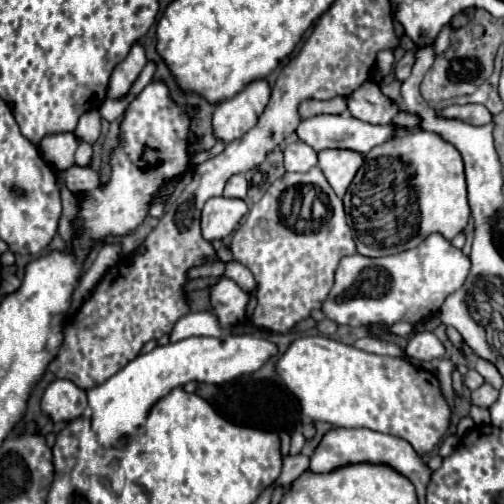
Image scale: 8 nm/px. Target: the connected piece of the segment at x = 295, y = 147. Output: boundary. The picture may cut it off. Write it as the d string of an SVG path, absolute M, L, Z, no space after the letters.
M303 141L291 143L283 149L283 165L287 171L305 173L313 165L317 165L317 153L313 149L309 149L309 145L305 145Z

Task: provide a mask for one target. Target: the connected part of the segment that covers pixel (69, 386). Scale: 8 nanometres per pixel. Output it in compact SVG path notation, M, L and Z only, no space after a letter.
M55 379L43 393L41 399L41 413L47 415L53 423L59 421L75 421L83 417L85 405L85 391L77 389L71 381Z

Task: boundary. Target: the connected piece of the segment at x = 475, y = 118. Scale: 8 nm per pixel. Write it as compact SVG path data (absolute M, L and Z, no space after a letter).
M449 105L437 111L443 119L461 119L471 125L487 125L491 123L491 113L483 105Z

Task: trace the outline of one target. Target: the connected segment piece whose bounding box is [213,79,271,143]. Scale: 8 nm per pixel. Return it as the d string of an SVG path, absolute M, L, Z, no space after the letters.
M255 79L231 99L221 101L213 113L215 137L231 143L237 137L245 135L257 123L259 115L269 103L269 95L271 87L267 79Z

